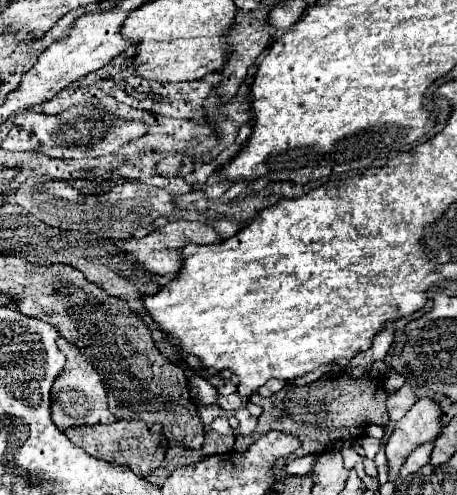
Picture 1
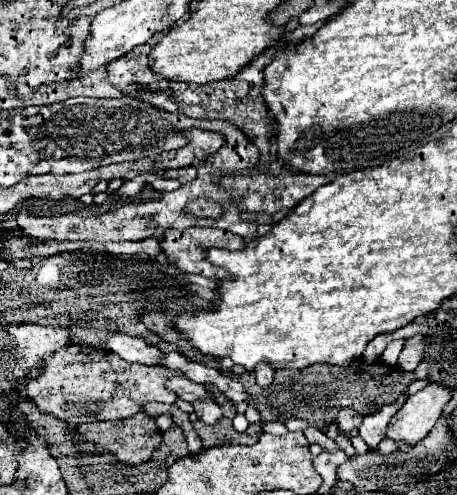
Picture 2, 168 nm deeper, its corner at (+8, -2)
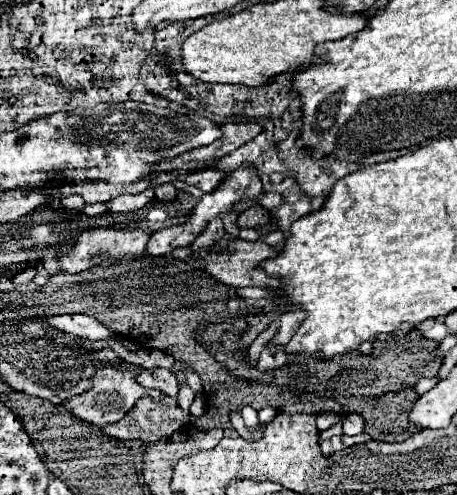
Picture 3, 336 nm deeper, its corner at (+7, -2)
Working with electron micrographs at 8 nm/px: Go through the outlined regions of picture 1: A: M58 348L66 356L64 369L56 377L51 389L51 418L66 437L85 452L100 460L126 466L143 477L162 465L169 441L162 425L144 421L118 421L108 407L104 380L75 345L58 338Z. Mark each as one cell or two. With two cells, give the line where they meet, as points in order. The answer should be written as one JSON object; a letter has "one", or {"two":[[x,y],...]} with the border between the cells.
{"A":{"two":[[118,421],[107,424],[72,425],[63,431]]}}

